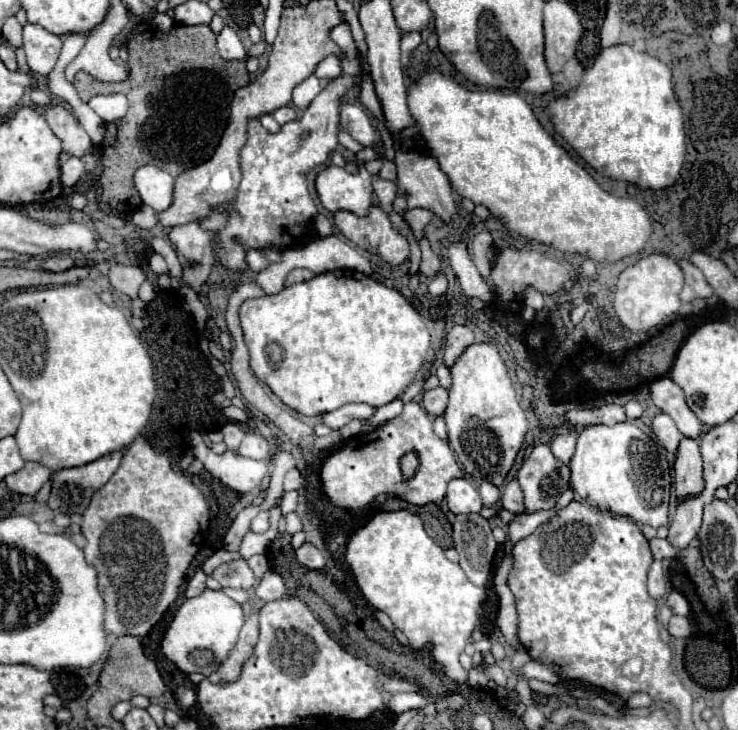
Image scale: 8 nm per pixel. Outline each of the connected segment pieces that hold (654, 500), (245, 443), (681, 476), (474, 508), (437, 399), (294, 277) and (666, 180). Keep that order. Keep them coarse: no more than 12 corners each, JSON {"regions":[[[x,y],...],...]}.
{"regions":[[[634,422],[586,426],[572,490],[668,524],[666,450]],[[248,432],[238,448],[242,456],[268,460],[270,446],[258,432]],[[682,438],[674,484],[678,500],[704,488],[698,438]],[[450,480],[446,500],[452,514],[480,512],[478,490],[468,480]],[[426,390],[422,402],[428,414],[444,414],[448,390]],[[306,268],[292,270],[286,286],[314,278],[314,272]],[[604,48],[550,102],[602,176],[672,186],[686,156],[668,64]]]}

